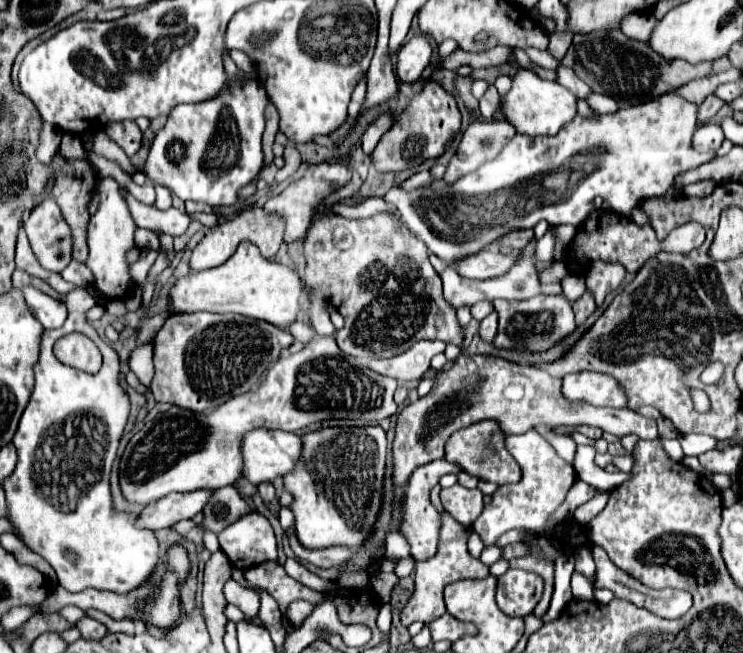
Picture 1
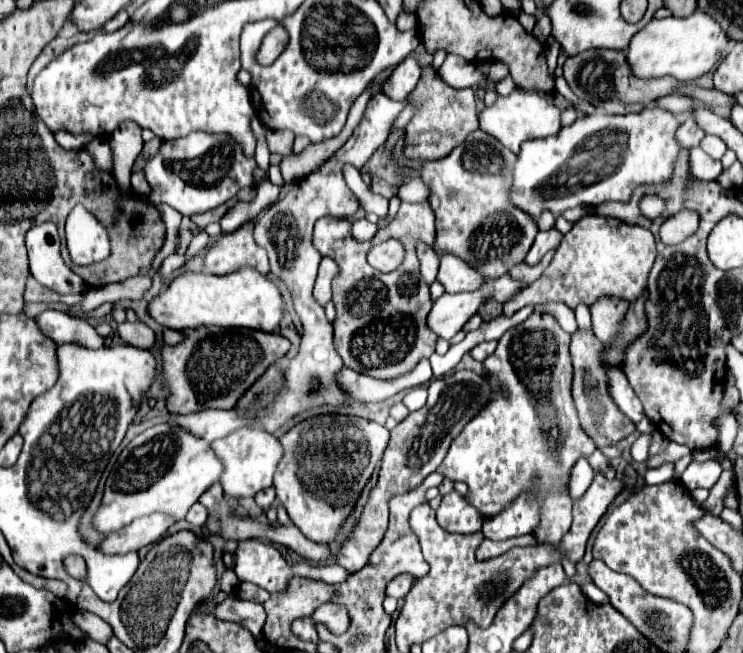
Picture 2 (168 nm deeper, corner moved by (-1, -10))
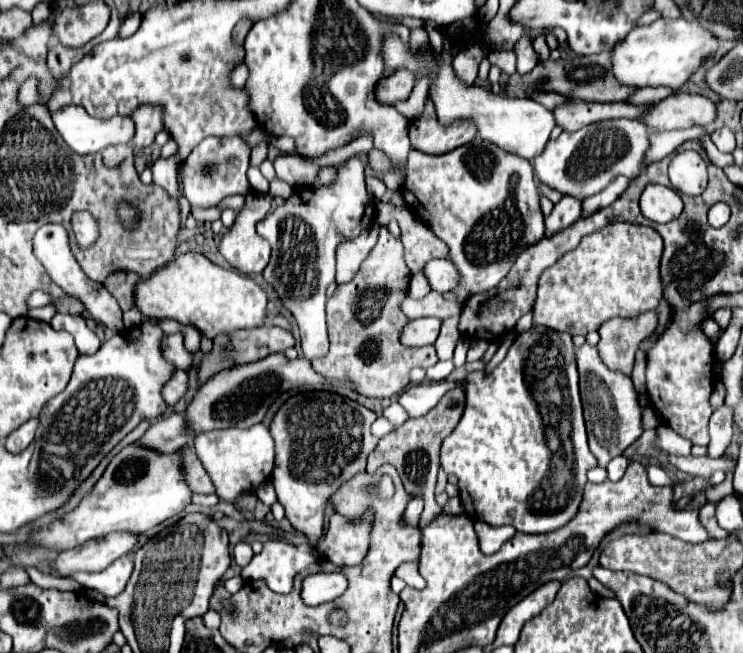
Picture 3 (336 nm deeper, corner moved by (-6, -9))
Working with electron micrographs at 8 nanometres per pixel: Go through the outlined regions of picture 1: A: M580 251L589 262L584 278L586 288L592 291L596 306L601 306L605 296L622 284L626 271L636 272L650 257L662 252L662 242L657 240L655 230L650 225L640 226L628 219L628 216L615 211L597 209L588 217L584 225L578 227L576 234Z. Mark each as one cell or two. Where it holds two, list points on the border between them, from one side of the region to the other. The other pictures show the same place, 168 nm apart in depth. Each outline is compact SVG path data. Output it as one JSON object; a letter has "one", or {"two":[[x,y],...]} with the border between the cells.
{"A":{"two":[[589,263],[597,259],[616,261],[626,270]]}}

